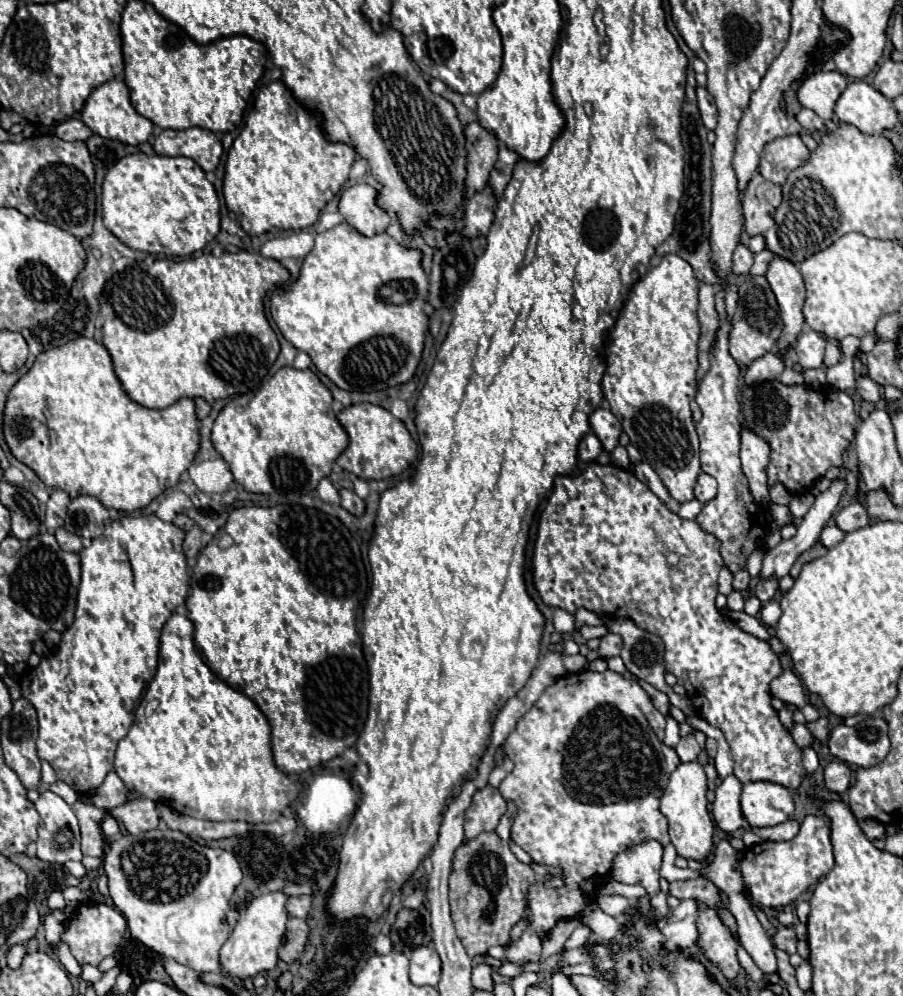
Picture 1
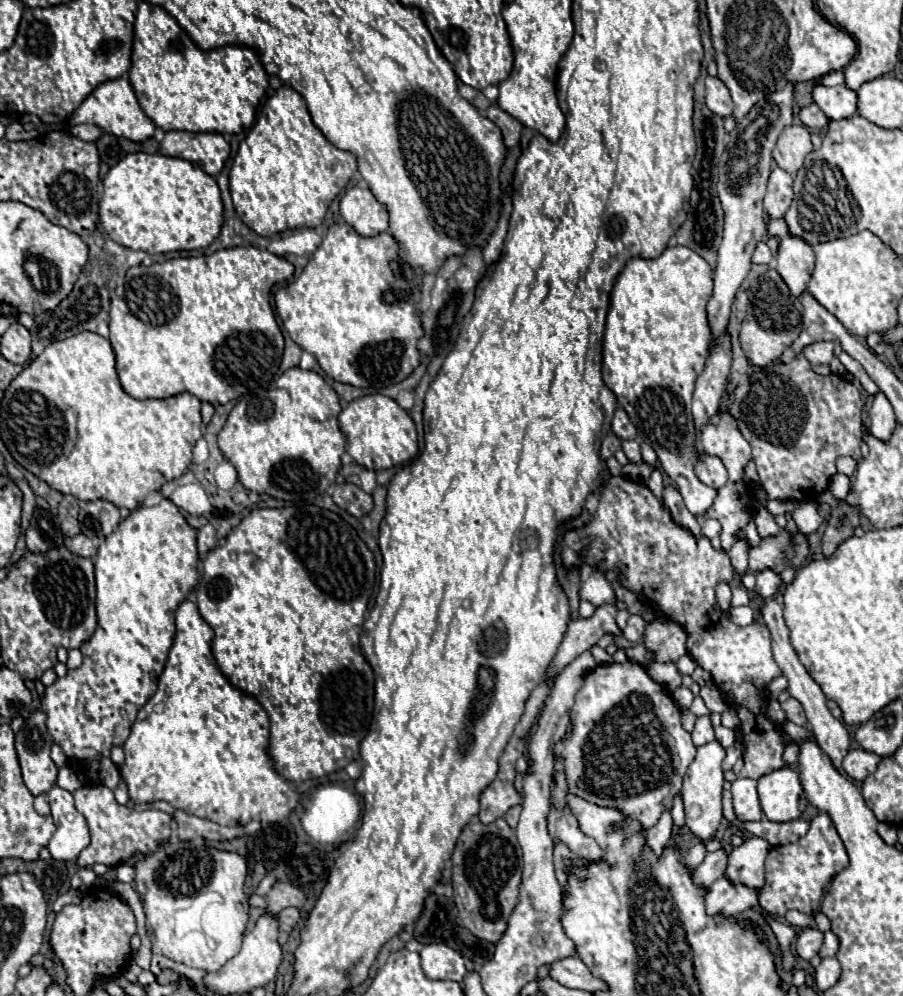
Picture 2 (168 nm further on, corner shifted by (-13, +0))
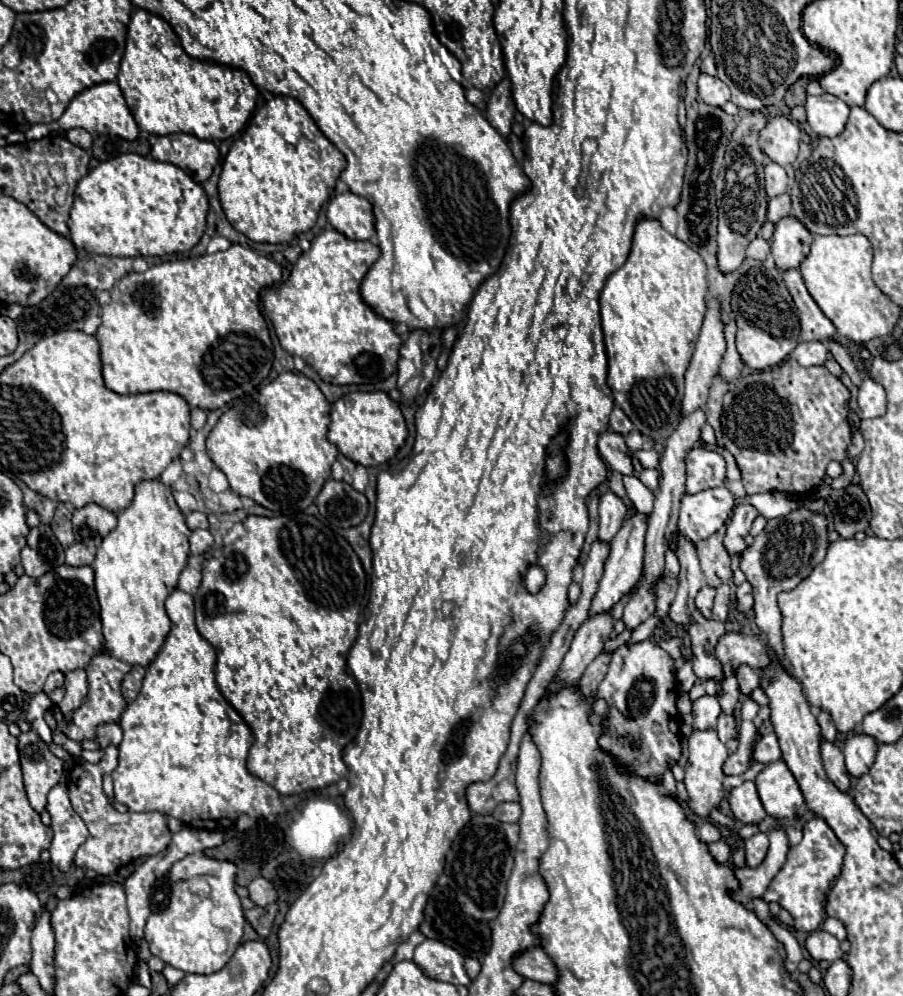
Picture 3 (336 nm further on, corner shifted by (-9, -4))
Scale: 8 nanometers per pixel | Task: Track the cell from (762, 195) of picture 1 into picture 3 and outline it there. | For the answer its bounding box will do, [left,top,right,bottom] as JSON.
[764,161,788,197]

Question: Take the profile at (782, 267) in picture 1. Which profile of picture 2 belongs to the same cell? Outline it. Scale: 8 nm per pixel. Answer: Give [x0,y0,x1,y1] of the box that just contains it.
[776,235,814,299]

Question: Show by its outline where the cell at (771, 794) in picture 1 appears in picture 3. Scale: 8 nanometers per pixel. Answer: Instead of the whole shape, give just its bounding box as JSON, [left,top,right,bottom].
[756,761,804,819]

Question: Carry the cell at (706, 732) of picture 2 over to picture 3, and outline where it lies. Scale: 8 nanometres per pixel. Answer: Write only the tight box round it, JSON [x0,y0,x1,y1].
[692,695,720,729]

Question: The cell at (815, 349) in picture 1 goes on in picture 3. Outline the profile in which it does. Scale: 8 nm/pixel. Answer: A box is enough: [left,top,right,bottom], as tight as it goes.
[794,341,828,367]

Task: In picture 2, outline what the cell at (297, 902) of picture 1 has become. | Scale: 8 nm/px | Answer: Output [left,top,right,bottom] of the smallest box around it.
[266,881,306,913]

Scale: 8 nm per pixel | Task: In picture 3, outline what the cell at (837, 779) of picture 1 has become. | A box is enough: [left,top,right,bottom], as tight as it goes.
[844,733,878,777]

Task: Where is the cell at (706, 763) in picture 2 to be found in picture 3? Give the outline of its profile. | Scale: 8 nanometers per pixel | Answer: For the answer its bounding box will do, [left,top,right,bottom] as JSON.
[684,729,728,817]

